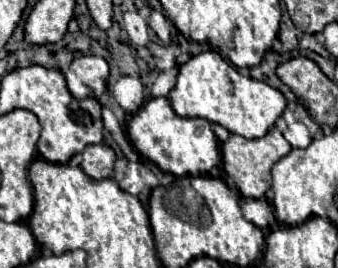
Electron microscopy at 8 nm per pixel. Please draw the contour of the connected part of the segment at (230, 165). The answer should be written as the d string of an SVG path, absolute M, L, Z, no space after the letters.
M272 128L264 138L258 140L248 140L238 134L230 134L230 138L222 144L222 168L244 198L262 198L272 184L272 166L290 150L292 146L286 142L278 128Z

